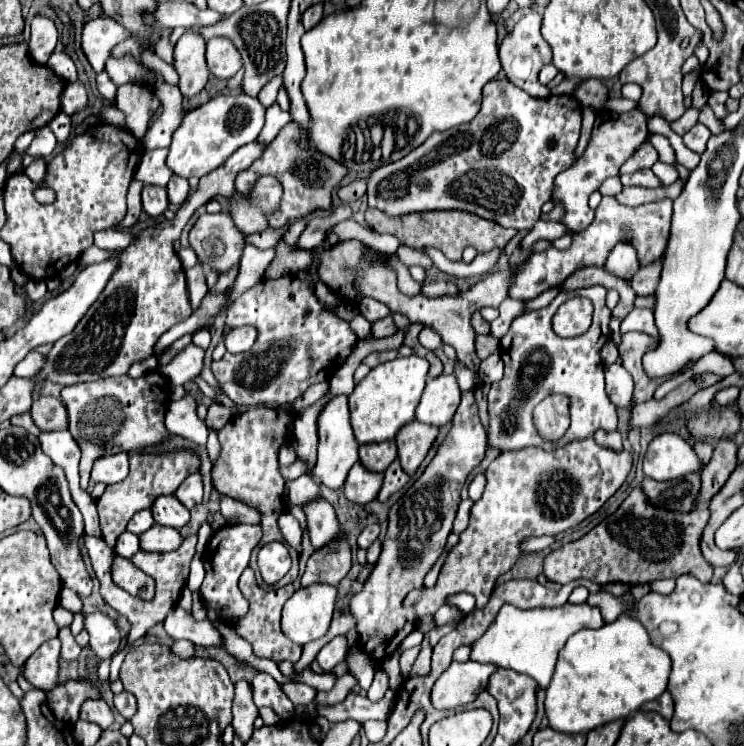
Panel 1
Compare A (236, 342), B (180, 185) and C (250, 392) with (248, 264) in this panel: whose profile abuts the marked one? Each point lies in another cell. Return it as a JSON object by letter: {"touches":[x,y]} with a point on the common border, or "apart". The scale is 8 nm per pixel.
{"A":"apart","B":"apart","C":{"touches":[247,290]}}

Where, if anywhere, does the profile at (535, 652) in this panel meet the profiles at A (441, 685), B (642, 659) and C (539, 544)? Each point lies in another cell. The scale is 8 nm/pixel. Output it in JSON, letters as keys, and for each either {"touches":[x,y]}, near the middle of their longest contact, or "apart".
{"A":{"touches":[483,663]},"B":{"touches":[563,648]},"C":"apart"}

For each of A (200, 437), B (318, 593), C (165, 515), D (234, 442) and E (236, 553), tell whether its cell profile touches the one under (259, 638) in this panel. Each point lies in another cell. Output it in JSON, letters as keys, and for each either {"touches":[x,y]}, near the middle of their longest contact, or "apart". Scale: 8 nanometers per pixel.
{"A":"apart","B":{"touches":[280,624]},"C":"apart","D":{"touches":[255,578]},"E":{"touches":[243,595]}}

